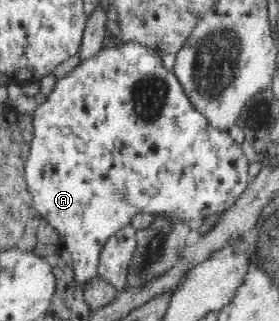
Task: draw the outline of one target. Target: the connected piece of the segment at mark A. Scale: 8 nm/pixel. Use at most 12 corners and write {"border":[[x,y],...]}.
{"border":[[122,43],[56,80],[25,165],[75,284],[139,213],[249,186],[228,131]]}

